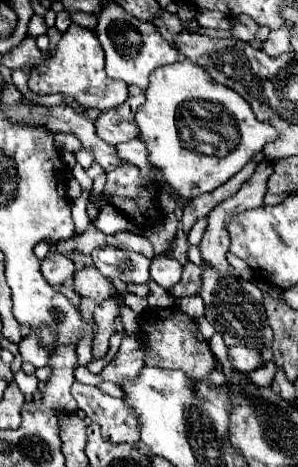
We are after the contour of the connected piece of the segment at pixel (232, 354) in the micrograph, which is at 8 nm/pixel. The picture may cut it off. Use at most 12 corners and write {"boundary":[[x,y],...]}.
{"boundary":[[230,348],[228,360],[240,372],[262,364],[258,350]]}

